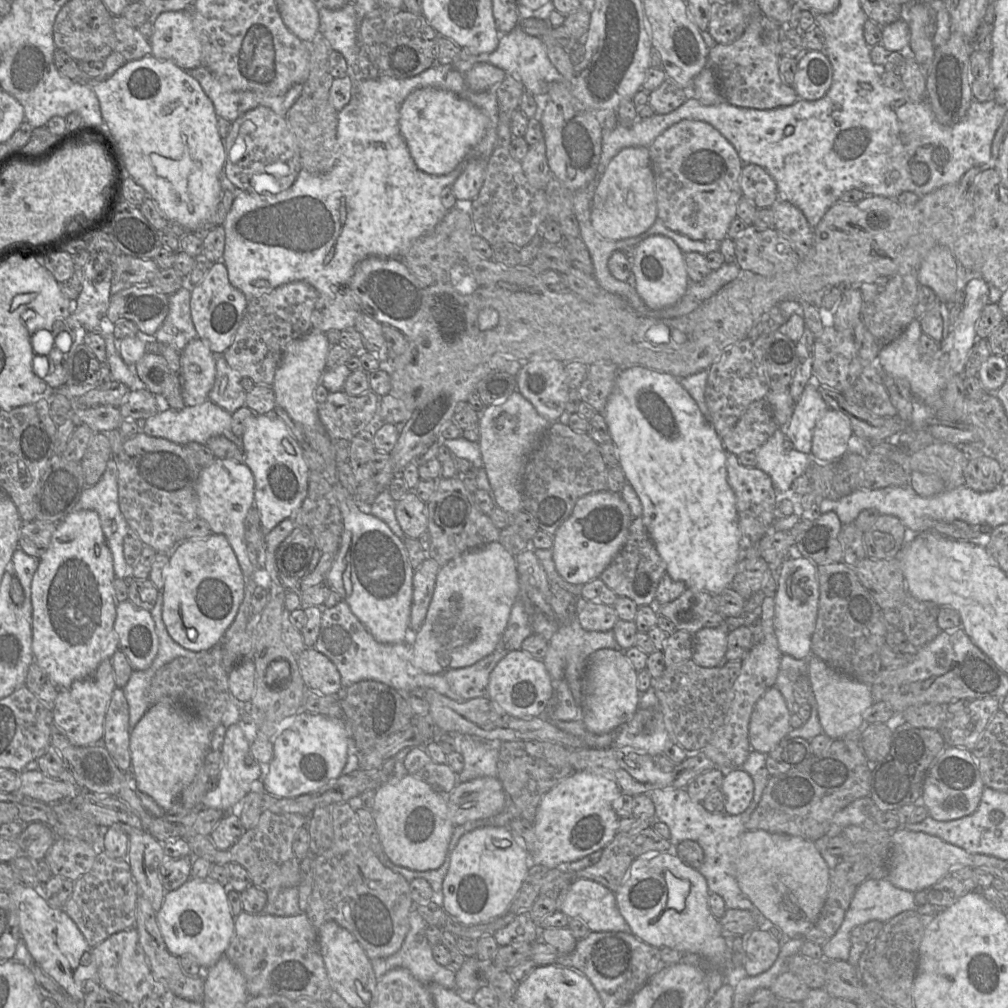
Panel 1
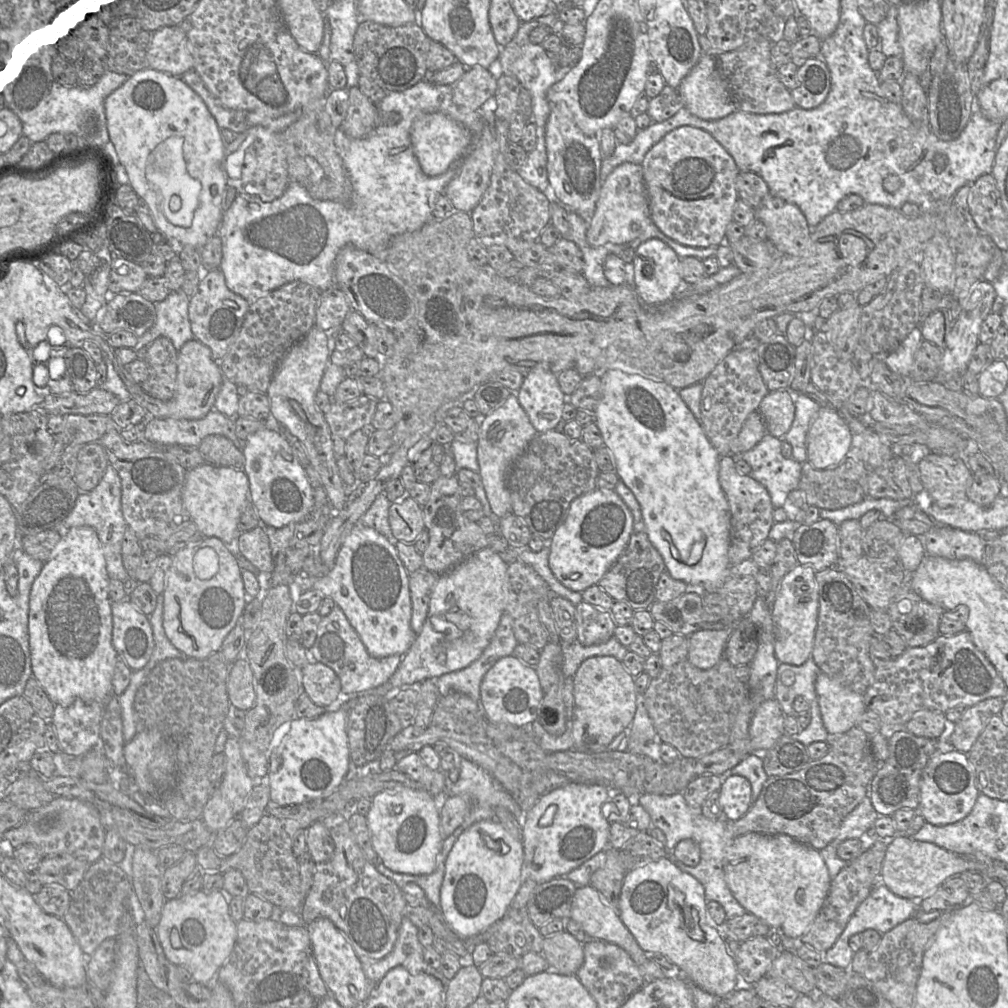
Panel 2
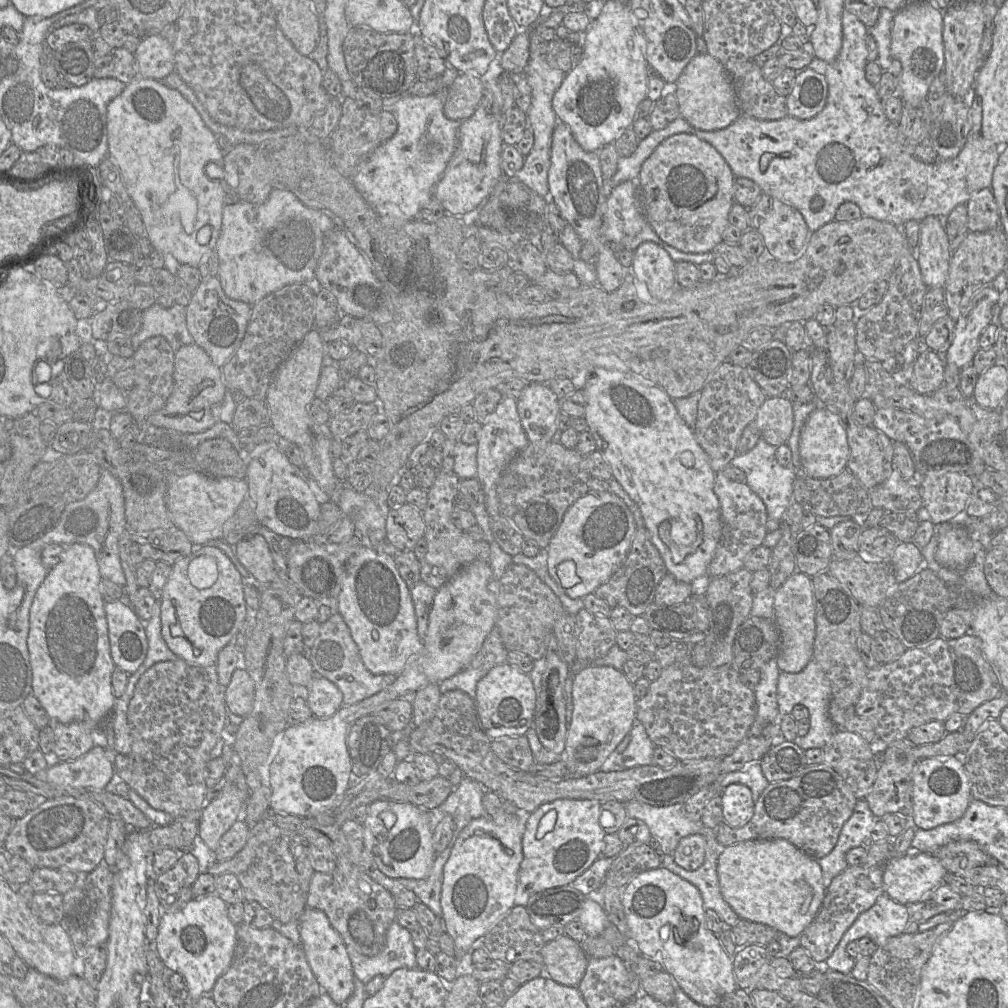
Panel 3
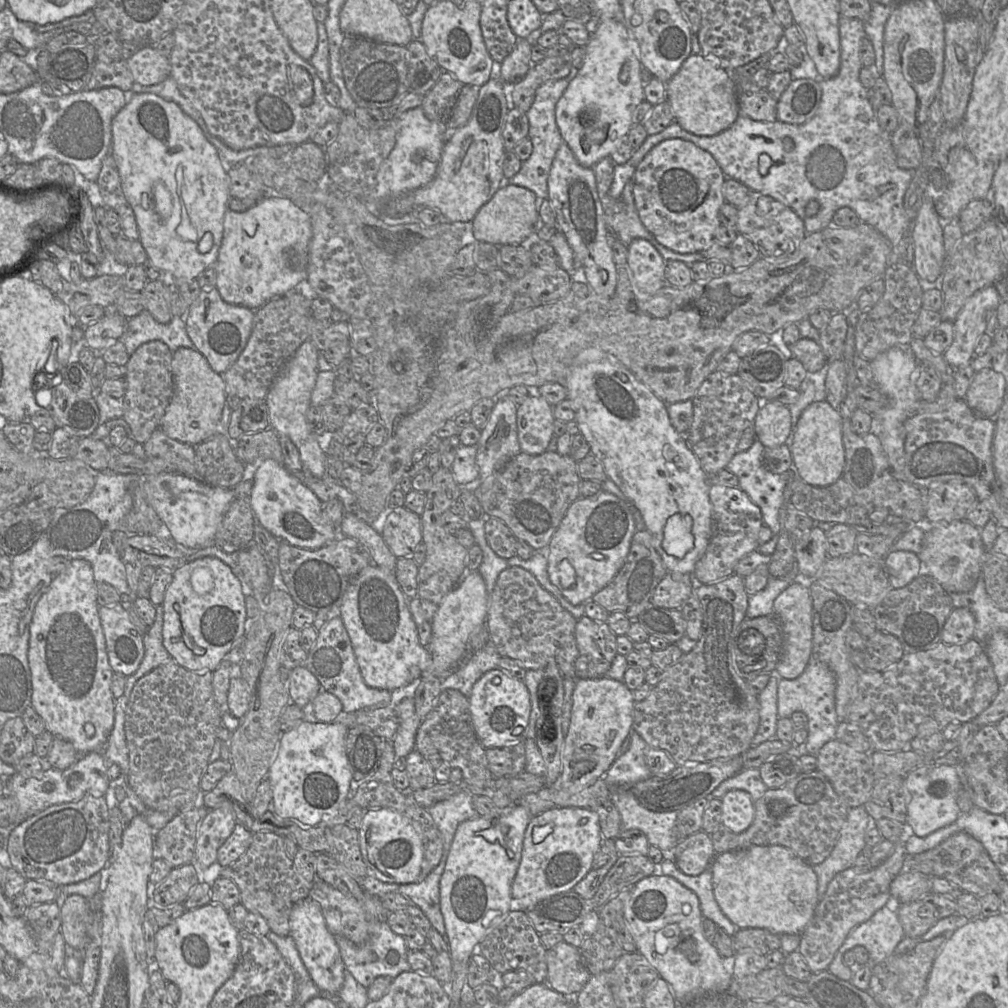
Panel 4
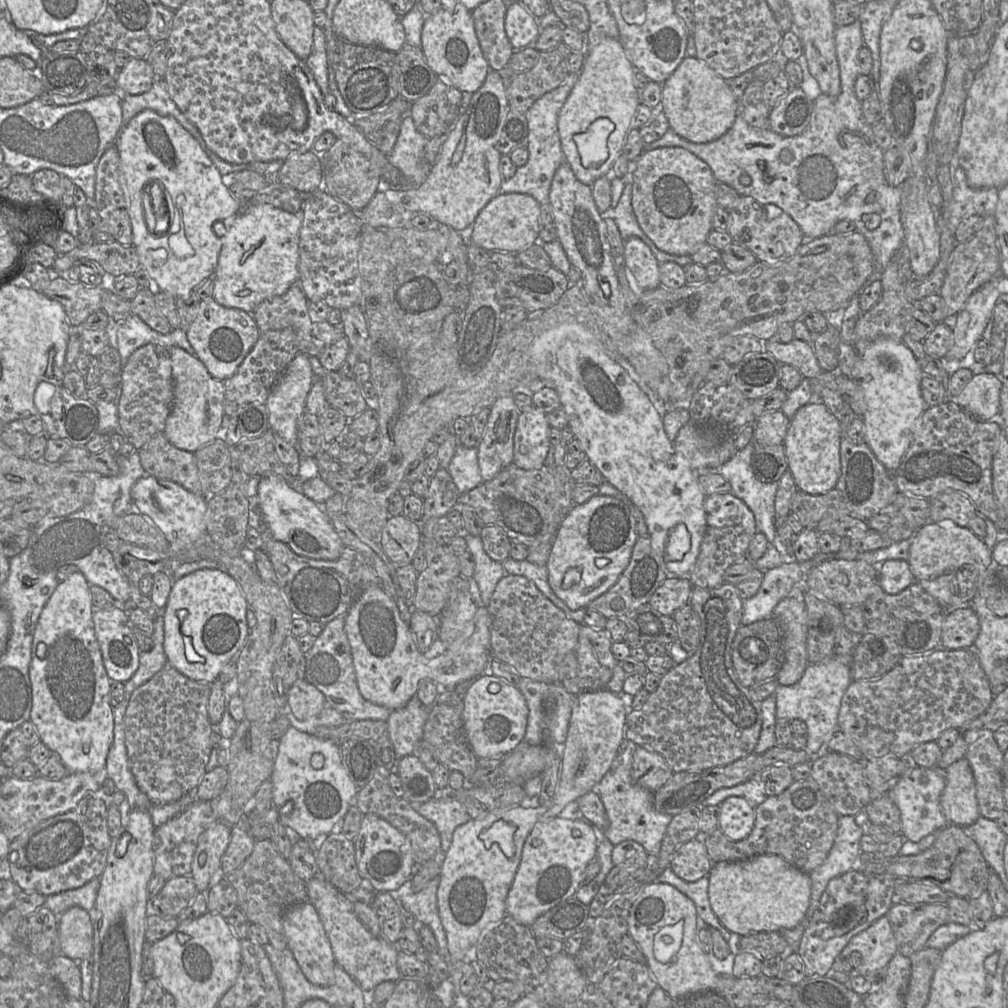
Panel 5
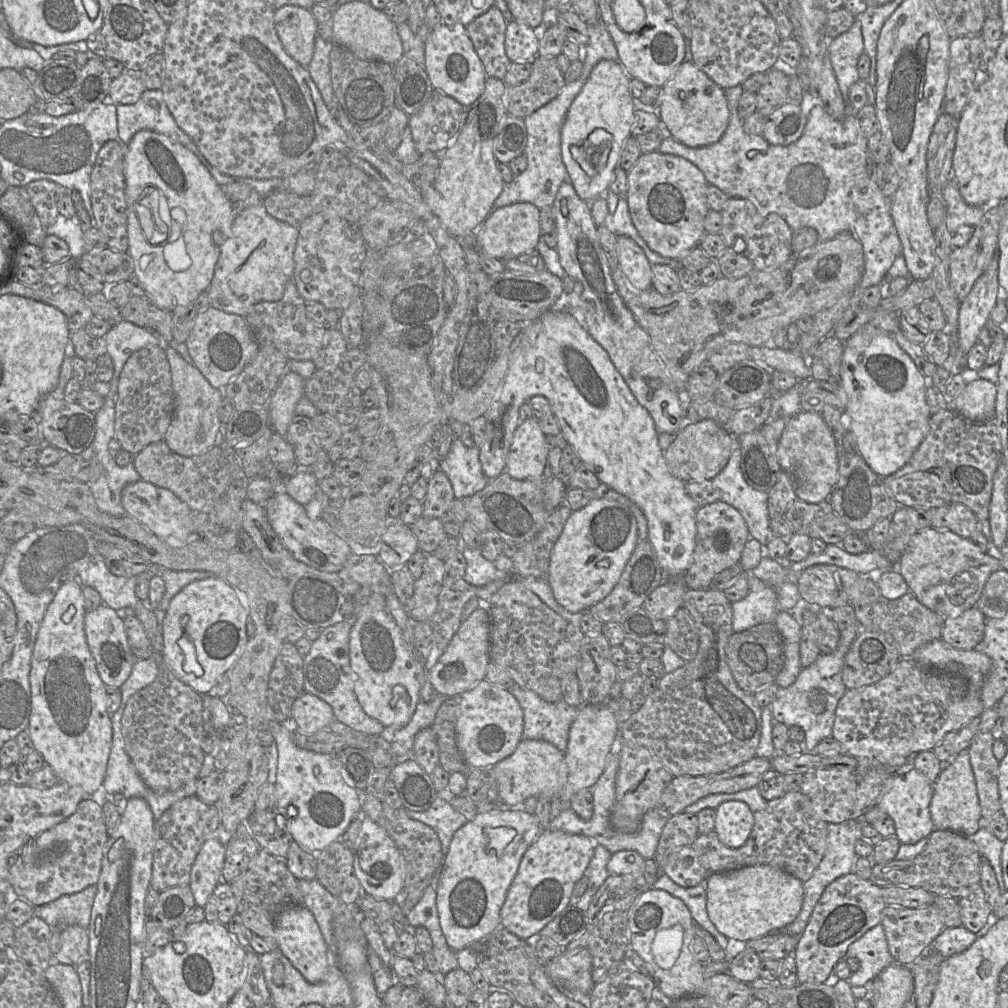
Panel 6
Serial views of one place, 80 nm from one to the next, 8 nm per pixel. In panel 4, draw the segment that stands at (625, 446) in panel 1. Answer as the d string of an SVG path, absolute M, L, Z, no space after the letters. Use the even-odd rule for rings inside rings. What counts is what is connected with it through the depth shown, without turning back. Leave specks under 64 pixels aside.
M607 361L589 362L572 370L563 383L567 389L567 399L572 402L576 413L575 421L590 445L591 453L596 456L604 466L607 478L611 479L628 499L639 509L646 525L646 530L652 537L652 545L660 554L662 561L669 573L693 574L697 562L704 555L712 534L712 504L709 498L709 476L703 471L698 459L689 446L686 436L678 433L670 422L667 404L659 399L649 387L641 382L629 369Z

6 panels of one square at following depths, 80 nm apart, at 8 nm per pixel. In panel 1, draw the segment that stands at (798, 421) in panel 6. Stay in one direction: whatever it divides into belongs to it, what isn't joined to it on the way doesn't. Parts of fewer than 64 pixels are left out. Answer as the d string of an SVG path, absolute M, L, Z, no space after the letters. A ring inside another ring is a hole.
M829 409L814 427L811 458L818 462L838 459L847 452L852 434L849 418L838 410Z

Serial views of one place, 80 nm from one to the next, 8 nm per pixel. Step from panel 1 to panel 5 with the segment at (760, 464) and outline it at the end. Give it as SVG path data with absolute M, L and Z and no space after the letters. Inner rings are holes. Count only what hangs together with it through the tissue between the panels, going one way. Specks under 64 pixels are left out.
M755 442L741 450L735 450L732 457L719 468L731 485L731 493L741 499L752 511L757 532L762 532L769 543L776 538L775 496L778 482L763 482L752 468Z

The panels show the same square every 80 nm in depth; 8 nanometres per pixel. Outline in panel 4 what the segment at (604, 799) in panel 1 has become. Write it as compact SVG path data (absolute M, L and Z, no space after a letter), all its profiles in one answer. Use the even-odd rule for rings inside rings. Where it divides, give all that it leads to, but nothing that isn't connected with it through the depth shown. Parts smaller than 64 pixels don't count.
M555 807L533 816L524 834L522 858L512 883L510 911L527 912L546 898L572 890L592 869L602 841L599 816L592 809Z

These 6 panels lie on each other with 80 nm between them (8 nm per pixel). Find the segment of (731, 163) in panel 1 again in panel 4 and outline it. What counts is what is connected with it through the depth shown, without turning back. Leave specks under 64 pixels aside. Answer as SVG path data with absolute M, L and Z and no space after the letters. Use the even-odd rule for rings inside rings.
M663 140L645 155L633 176L633 198L639 218L662 246L680 254L701 253L715 242L714 233L721 226L719 210L725 203L722 192L725 179L725 174L709 152L688 140Z

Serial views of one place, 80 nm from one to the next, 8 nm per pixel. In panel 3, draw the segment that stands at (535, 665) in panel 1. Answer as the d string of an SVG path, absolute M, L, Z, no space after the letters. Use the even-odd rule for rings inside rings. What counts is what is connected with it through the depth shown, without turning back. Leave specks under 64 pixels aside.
M508 663L493 667L478 681L474 699L480 724L491 740L502 736L525 735L534 719L536 700L536 691L529 674Z

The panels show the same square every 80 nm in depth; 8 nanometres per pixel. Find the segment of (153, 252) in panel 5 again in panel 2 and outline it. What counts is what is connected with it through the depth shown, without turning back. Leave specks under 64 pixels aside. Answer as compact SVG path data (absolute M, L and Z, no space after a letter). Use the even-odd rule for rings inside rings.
M147 67L128 76L119 88L105 98L104 111L111 146L125 169L129 184L139 197L147 203L157 230L166 237L175 250L182 246L202 248L210 237L218 234L223 217L222 201L227 187L224 159L225 144L220 137L220 128L202 98L178 77Z

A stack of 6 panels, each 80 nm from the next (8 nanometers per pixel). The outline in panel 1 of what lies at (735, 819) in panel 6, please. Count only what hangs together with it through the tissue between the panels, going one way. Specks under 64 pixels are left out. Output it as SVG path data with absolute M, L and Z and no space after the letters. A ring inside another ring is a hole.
M736 768L724 776L720 790L724 796L724 811L729 815L738 815L749 807L754 783L747 772Z

